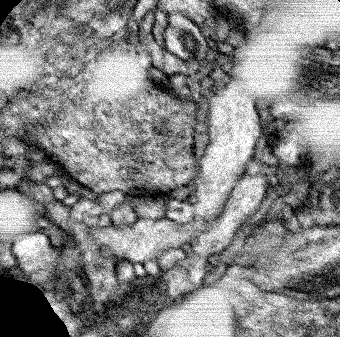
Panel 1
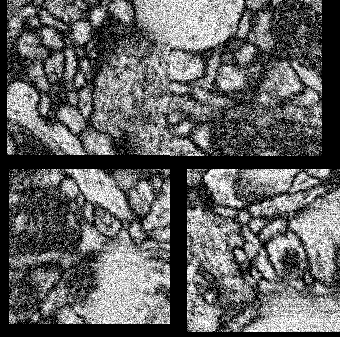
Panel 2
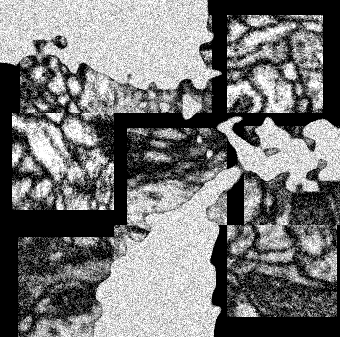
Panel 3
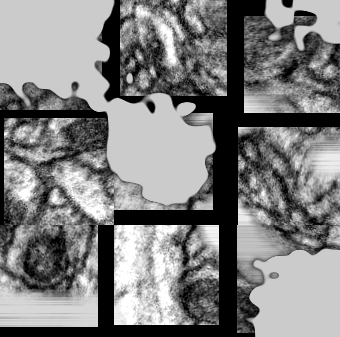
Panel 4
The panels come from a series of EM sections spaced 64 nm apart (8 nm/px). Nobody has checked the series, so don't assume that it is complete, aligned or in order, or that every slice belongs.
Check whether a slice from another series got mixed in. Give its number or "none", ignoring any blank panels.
none

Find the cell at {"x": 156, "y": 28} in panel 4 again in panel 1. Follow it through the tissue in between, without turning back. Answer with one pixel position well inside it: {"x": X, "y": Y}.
{"x": 184, "y": 38}

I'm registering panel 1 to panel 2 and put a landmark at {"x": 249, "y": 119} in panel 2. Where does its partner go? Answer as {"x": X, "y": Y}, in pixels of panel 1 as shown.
{"x": 325, "y": 173}

